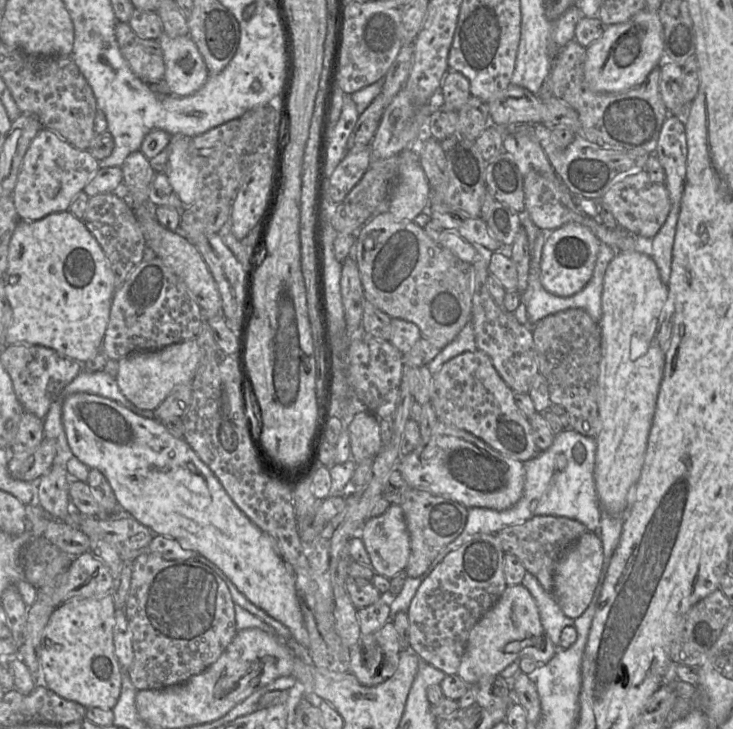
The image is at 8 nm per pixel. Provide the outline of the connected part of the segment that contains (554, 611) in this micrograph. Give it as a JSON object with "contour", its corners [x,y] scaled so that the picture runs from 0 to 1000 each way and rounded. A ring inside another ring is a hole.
{"contour":[[[722,785],[716,786],[711,802],[723,812],[730,823],[738,856],[759,892],[769,892],[764,888],[765,866],[772,859],[783,859],[783,849],[774,846],[767,840],[754,816],[746,813],[730,790]]]}

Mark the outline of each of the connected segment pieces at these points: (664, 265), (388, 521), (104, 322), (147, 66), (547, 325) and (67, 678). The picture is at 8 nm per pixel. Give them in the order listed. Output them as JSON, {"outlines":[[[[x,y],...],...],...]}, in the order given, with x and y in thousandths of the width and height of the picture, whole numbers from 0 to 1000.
{"outlines":[[[[915,280],[913,294],[899,314],[887,328],[887,351],[894,359],[902,385],[910,391],[915,374],[917,339],[921,325],[928,280]]],[[[533,691],[520,706],[502,711],[487,734],[494,739],[506,767],[506,778],[512,787],[532,794],[547,783],[553,783],[559,763],[559,735],[550,700],[543,691]]],[[[78,291],[55,302],[26,302],[12,333],[11,362],[7,372],[7,401],[16,425],[16,440],[8,457],[8,473],[52,472],[75,480],[83,488],[104,494],[112,499],[126,492],[138,480],[147,447],[153,409],[157,402],[157,381],[149,357],[130,325],[117,313],[112,302],[97,291]]],[[[160,30],[157,49],[183,103],[205,118],[222,118],[225,86],[216,55],[191,52],[172,30]]],[[[790,422],[750,431],[726,449],[734,512],[748,525],[753,554],[771,561],[776,587],[813,601],[820,588],[814,557],[814,523],[819,497],[819,449],[805,432]]],[[[150,813],[128,820],[101,819],[79,831],[56,874],[56,937],[116,971],[154,973],[165,949],[165,925],[154,883],[156,857],[157,831]]]]}

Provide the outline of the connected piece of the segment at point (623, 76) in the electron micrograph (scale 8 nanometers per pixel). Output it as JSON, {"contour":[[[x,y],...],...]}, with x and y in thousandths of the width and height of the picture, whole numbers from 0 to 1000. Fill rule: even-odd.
{"contour":[[[877,12],[857,29],[825,36],[825,40],[810,59],[799,66],[797,85],[797,108],[802,121],[813,128],[846,128],[874,117],[894,92],[900,92],[905,80],[906,44],[902,27],[895,15]]]}

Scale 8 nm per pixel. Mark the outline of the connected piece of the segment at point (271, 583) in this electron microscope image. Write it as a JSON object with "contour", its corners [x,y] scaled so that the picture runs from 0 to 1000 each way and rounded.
{"contour":[[[113,538],[87,546],[85,580],[95,620],[145,654],[166,700],[210,734],[239,739],[254,753],[293,772],[341,826],[390,859],[408,883],[422,886],[401,791],[372,741],[321,693],[296,654],[250,601],[237,599],[220,578],[190,571],[156,549]]]}

